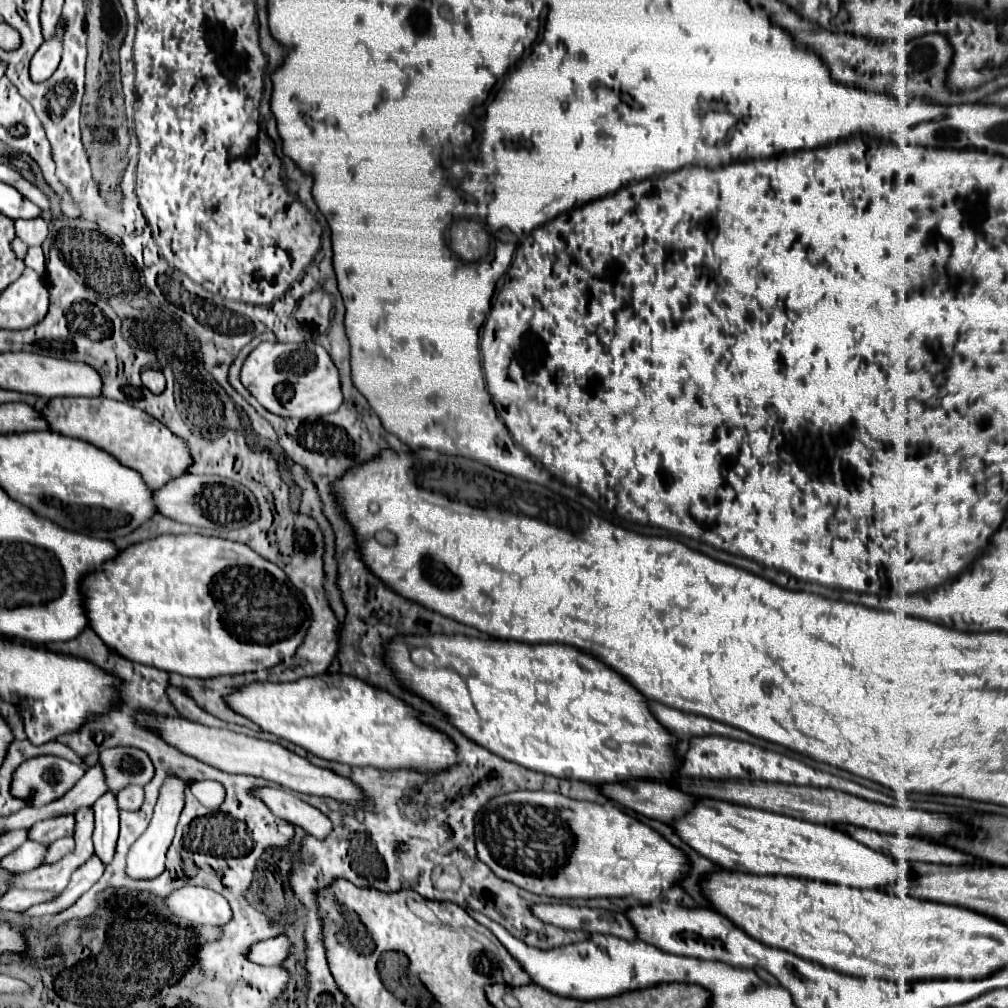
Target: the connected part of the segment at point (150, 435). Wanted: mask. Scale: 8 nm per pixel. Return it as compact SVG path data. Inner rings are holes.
M56 397L50 399L40 413L44 413L50 431L82 439L110 453L124 467L140 471L142 481L150 489L162 487L164 483L184 475L186 467L192 463L184 439L172 435L158 419L152 419L148 413L122 401L106 397Z

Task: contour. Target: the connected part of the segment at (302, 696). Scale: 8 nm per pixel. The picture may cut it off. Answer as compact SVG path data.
M324 673L316 675L316 679L298 679L296 683L254 681L234 689L224 701L234 713L250 719L262 731L292 741L328 761L376 769L412 767L430 773L456 763L452 741L434 727L420 723L418 711L388 691L380 691L348 675Z

